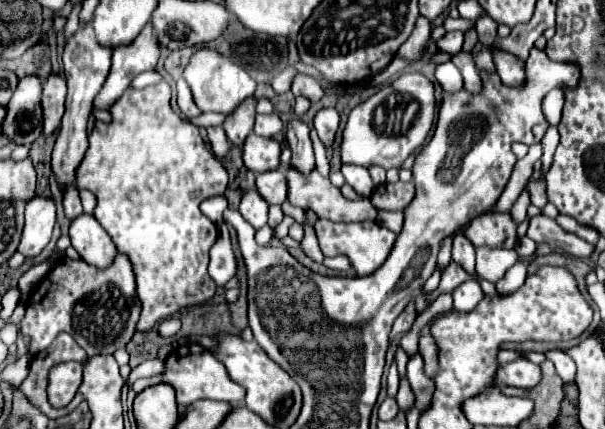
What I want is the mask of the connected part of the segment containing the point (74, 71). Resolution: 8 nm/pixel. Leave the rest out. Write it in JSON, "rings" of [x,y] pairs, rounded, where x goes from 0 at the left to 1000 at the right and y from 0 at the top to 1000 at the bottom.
{"rings":[[[144,61],[137,70],[127,70],[127,79],[111,98],[107,121],[104,121],[104,149],[107,149],[107,182],[111,182],[111,233],[107,233],[107,270],[101,284],[101,303],[88,345],[88,406],[98,424],[111,424],[111,443],[104,448],[104,480],[107,480],[107,503],[114,513],[121,513],[124,503],[131,503],[137,494],[134,466],[131,466],[131,448],[127,438],[121,438],[121,415],[124,415],[124,392],[131,387],[131,378],[137,373],[140,354],[147,340],[144,287],[150,270],[150,238],[165,212],[172,196],[183,154],[185,117],[164,107],[157,84],[154,84],[154,65]]]}

